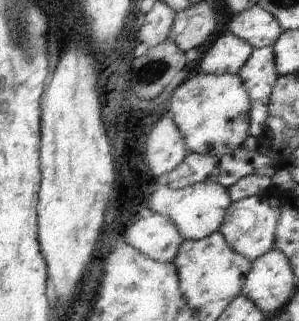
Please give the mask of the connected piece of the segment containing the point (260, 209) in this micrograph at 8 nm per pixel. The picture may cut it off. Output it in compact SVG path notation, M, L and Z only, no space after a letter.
M264 192L252 195L241 201L234 201L228 207L219 231L233 251L244 255L246 259L250 259L250 262L254 262L274 248L280 213L280 200L276 197Z

